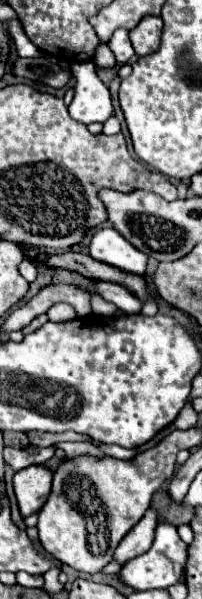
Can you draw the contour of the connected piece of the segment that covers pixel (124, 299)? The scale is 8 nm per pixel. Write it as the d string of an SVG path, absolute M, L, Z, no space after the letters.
M96 281L94 283L94 291L98 295L102 295L106 301L114 303L118 309L122 309L124 313L140 313L142 303L122 285L116 283L104 283L104 281Z

